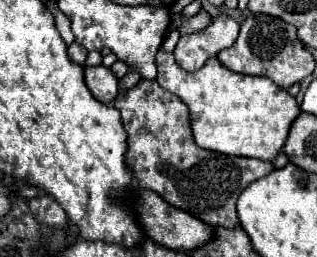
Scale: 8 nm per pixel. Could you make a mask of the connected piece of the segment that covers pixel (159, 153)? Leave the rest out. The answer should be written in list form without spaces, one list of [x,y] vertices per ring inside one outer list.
[[[139,81],[137,87],[129,89],[125,95],[117,95],[113,107],[121,113],[127,131],[125,163],[133,171],[137,183],[145,189],[153,189],[173,207],[199,217],[207,225],[221,225],[227,229],[239,225],[235,209],[239,193],[249,183],[275,169],[273,163],[267,161],[221,155],[197,147],[191,135],[185,103],[159,87],[157,81]]]

